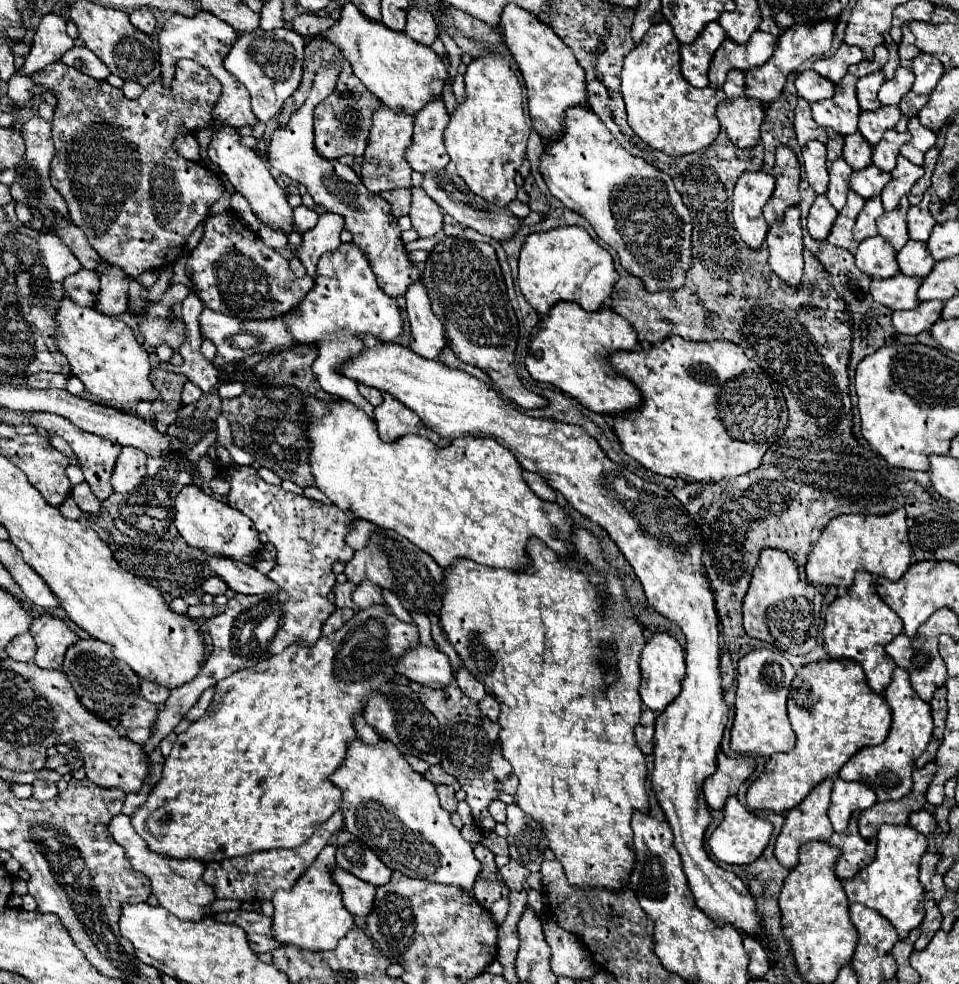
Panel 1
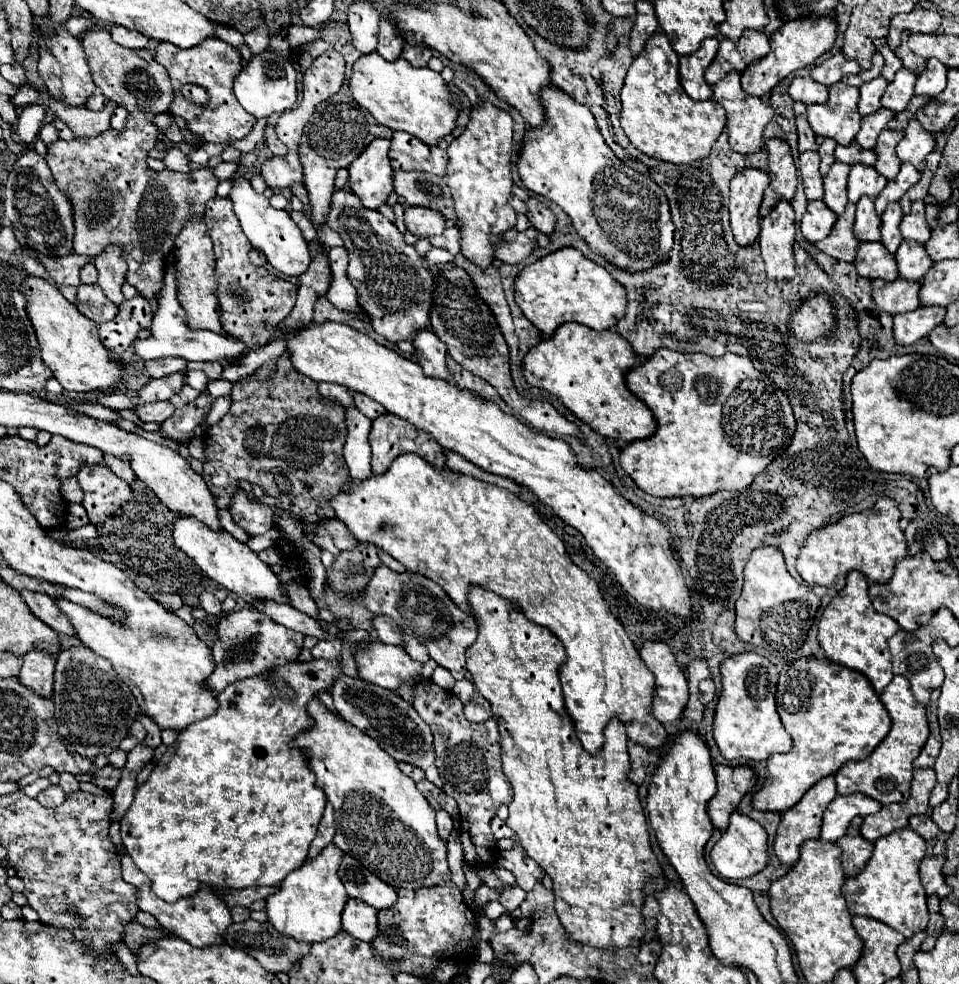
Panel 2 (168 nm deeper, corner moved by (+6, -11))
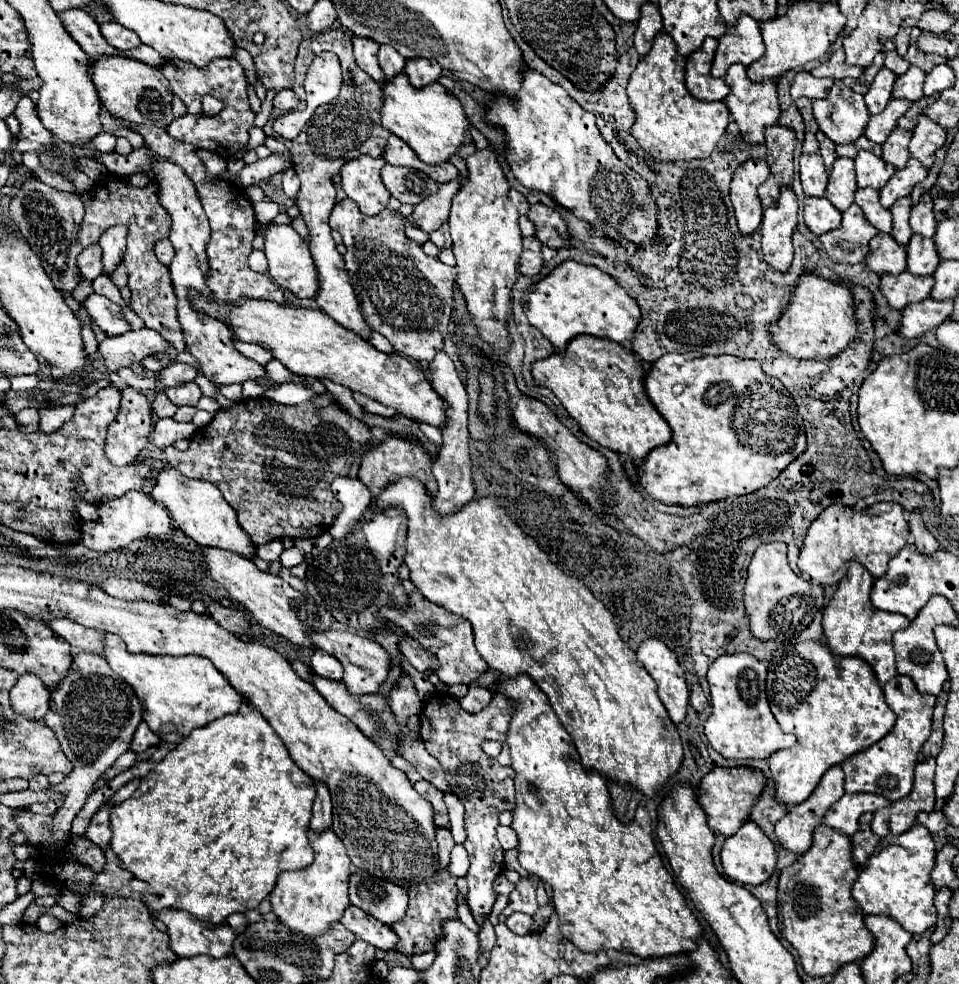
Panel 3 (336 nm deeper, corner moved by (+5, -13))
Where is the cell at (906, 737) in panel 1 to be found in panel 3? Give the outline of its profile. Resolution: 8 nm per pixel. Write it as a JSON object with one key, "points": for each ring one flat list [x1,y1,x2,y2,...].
{"points":[[900,674,894,676,884,686,884,694,886,694,888,706,898,716,894,728,880,742,876,742,870,748,846,758,842,762,842,770,846,774,846,784,844,784,846,792,872,792,872,794,880,794,880,796,894,802,894,800,902,800,912,790,916,754,920,752,922,744,930,736,936,696,918,692,912,678,900,676]]}

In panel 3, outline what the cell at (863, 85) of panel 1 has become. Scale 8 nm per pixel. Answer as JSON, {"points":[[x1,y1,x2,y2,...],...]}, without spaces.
{"points":[[882,68,876,74,876,78,874,78,874,82,872,82,870,90,868,90,868,94,864,96,870,114,880,114,882,108,890,102,890,98,892,98,892,86,894,86,896,78,898,76,894,72,890,72,888,68]]}

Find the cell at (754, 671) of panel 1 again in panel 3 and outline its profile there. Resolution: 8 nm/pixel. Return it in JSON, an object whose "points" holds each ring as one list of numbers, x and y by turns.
{"points":[[726,654,716,658,708,670,712,714,704,724,710,746,724,758,770,758,776,750,796,744,794,734,782,732,766,698,766,666,748,654]]}

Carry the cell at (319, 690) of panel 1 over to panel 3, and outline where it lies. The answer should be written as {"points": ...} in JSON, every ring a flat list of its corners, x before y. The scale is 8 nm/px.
{"points":[[242,704,240,712,236,716,224,716,220,720,214,720,212,724,194,730,188,738,184,738,162,762,158,762,140,782,138,790,124,800,120,806,114,806,110,812,110,828,112,828,112,840,110,846,114,854,118,856,122,868,134,874,134,878,144,880,148,888,140,896,142,904,150,912,160,912,160,910,186,910,194,918,210,924,220,924,234,912,246,912,246,910,256,910,260,902,272,892,278,874,284,870,300,870,312,864,314,860,314,850,308,842,308,824,312,816,312,800,316,798,314,790,314,780,304,774,290,758,284,742,278,742,278,734,272,730,272,726,260,716,260,712,252,704]]}

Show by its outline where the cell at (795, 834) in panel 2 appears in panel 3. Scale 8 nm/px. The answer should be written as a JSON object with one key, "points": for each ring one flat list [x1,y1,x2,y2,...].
{"points":[[836,764,836,766,832,766,832,768,826,770,826,774,822,776,820,784,818,784,816,790,810,794,810,798,806,798,802,804,790,806,788,814,776,822,776,836,778,836,778,842,780,842,786,850,790,850,790,852,794,852,794,854,798,854,798,856,804,854,804,852,812,846,814,828,822,824,822,818,824,818,826,810,828,810,834,802,838,802,838,800,842,798,842,794,844,794,844,772,842,772,840,764]]}

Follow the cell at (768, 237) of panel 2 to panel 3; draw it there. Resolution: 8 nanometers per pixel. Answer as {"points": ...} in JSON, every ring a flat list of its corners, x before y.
{"points":[[790,186,782,188,774,206,764,210,762,252,764,260,778,272,786,272,792,262,792,232,796,228,796,194]]}

